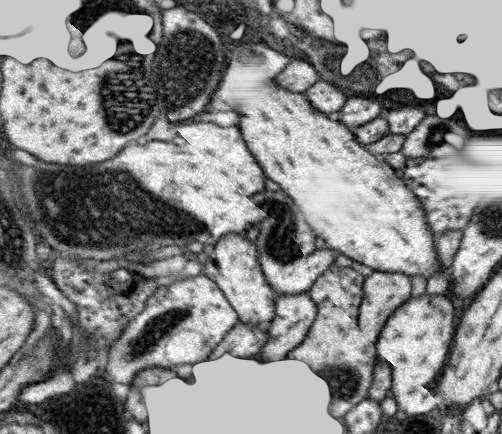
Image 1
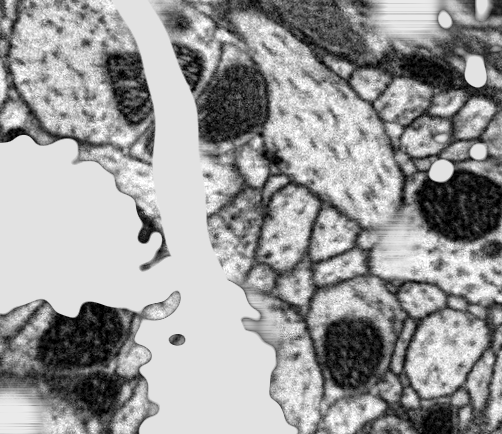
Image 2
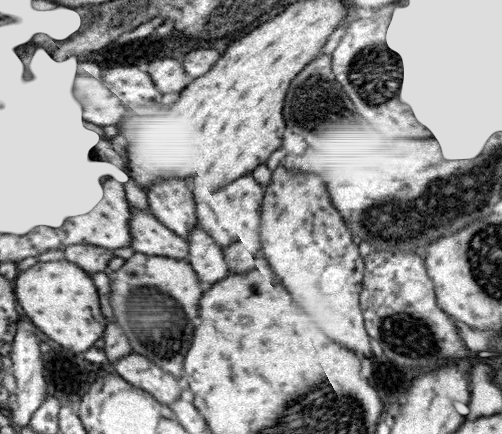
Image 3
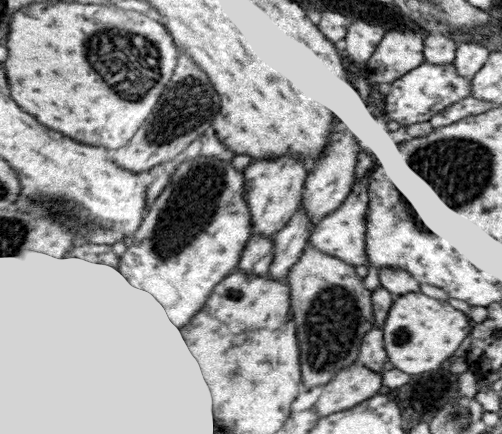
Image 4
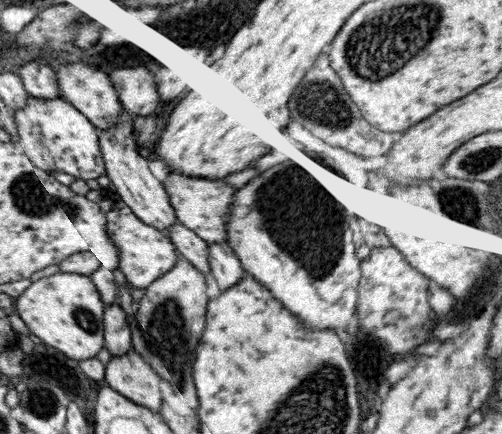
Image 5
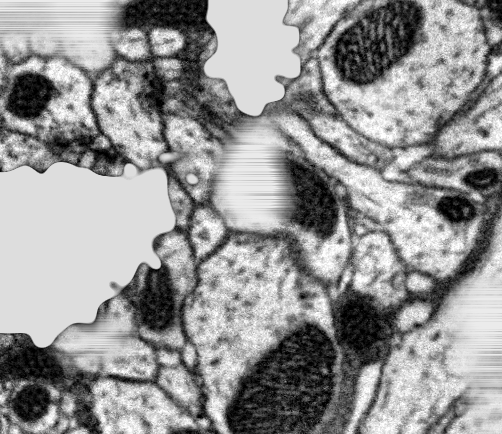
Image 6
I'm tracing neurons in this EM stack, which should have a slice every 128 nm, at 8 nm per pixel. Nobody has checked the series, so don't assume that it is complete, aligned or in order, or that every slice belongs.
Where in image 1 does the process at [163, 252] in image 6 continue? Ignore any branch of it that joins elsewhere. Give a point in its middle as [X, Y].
[331, 371]

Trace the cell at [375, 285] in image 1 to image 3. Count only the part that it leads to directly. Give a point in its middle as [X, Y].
[90, 259]

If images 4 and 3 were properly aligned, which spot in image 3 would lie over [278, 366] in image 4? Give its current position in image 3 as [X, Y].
[204, 349]

